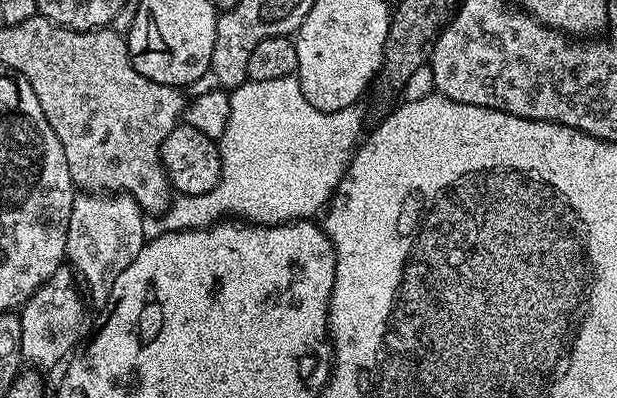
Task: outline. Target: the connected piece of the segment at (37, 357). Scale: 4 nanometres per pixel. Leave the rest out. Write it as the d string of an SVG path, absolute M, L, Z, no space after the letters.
M63 268L40 287L40 289L27 300L26 305L20 310L20 348L23 359L31 367L43 368L42 366L54 366L57 362L65 363L75 353L79 345L78 337L82 334L82 321L86 318L86 306L83 291L76 281L73 269Z

